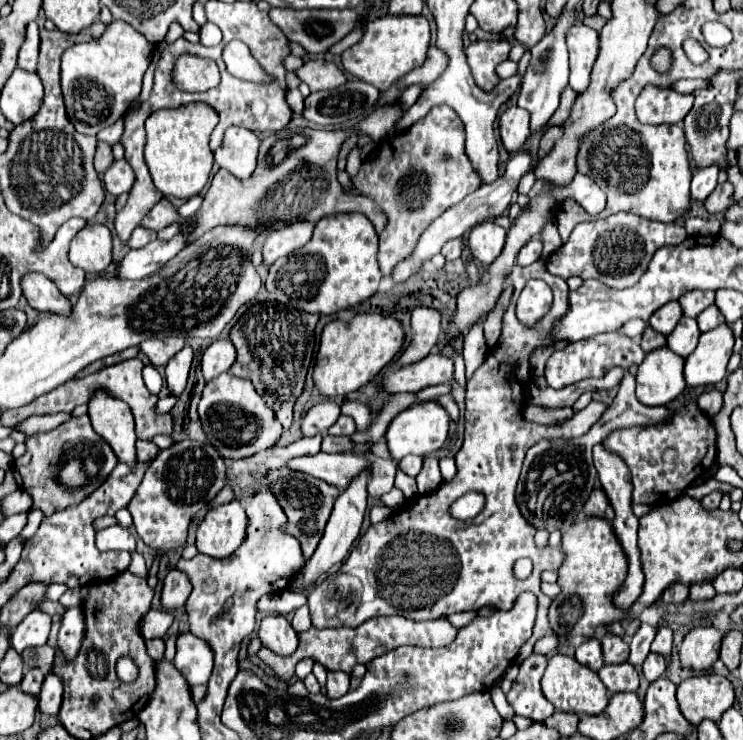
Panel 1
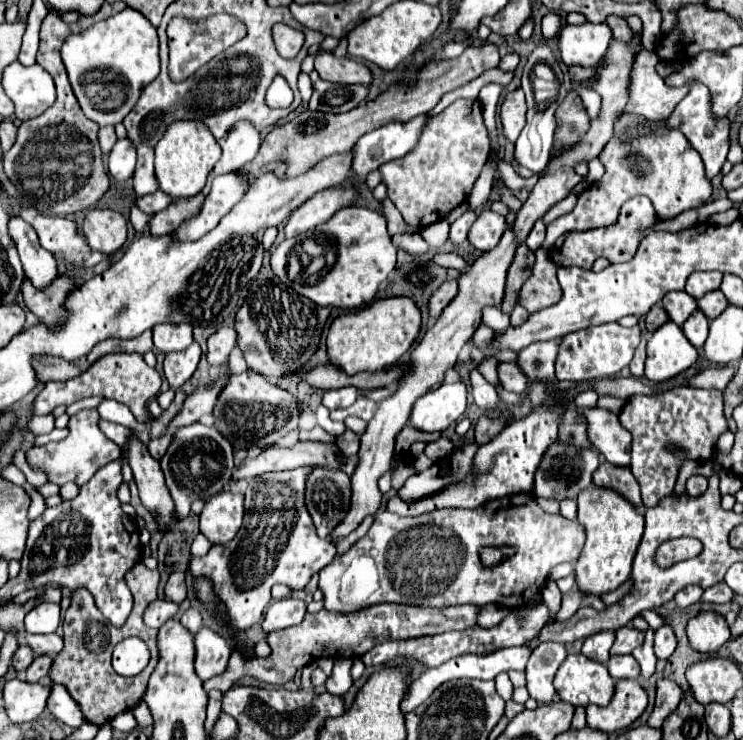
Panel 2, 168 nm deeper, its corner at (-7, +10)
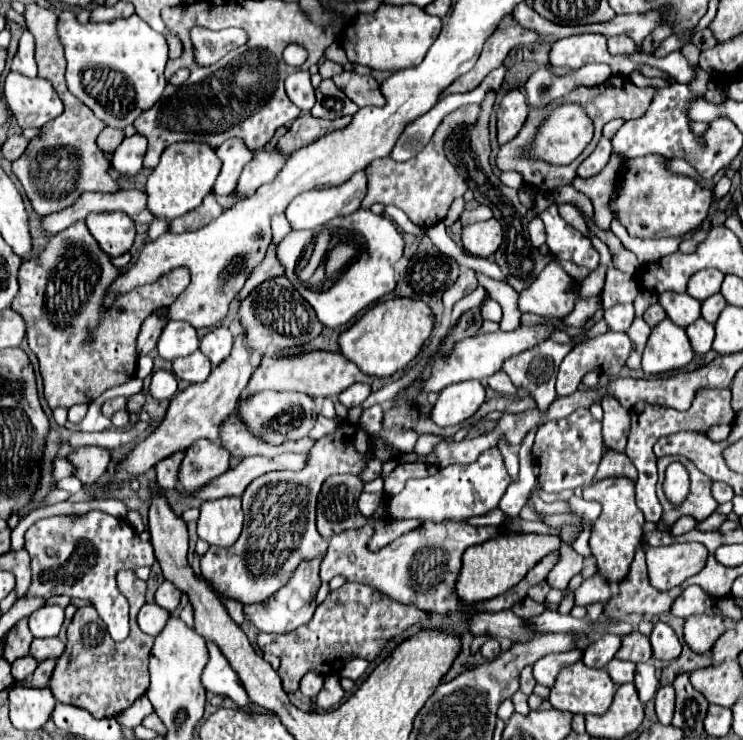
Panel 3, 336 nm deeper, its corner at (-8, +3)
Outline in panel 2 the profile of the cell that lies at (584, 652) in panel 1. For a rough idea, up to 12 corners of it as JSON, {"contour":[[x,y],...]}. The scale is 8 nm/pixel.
{"contour":[[613,631],[585,639],[583,655],[607,663],[615,641]]}

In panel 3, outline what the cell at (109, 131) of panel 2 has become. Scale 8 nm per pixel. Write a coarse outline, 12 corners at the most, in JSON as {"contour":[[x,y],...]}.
{"contour":[[104,128],[98,146],[104,152],[114,152],[124,140],[124,130]]}

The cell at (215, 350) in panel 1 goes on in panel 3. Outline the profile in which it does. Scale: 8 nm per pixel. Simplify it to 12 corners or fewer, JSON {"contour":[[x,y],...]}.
{"contour":[[220,326],[200,340],[212,366],[228,358],[232,334]]}

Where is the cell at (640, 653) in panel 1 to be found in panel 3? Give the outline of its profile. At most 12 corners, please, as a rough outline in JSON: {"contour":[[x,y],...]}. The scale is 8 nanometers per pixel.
{"contour":[[636,664],[634,678],[640,702],[646,704],[658,690],[656,668]]}

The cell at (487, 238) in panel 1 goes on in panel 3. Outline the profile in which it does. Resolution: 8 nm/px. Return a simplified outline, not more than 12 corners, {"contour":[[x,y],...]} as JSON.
{"contour":[[496,218],[462,228],[464,250],[488,258],[502,242]]}

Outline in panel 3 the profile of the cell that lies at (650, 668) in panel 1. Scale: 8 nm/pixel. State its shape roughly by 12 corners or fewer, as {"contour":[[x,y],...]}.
{"contour":[[656,622],[650,644],[656,660],[670,662],[682,652],[678,636]]}

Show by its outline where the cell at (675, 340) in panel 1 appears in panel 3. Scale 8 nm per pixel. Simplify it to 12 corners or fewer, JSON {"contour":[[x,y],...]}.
{"contour":[[698,318],[686,328],[696,354],[712,348],[714,324]]}

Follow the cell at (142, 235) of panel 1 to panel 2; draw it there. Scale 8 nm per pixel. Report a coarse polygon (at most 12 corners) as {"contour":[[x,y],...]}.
{"contour":[[203,193],[173,201],[149,219],[151,235],[167,235],[199,211]]}

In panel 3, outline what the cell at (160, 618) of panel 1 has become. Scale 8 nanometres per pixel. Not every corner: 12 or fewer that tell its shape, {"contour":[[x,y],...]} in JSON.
{"contour":[[144,604],[138,612],[138,626],[158,636],[170,612],[158,604]]}

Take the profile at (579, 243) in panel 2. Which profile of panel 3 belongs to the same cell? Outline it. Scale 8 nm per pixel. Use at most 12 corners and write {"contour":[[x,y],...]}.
{"contour":[[552,202],[540,214],[558,260],[596,270],[598,252]]}

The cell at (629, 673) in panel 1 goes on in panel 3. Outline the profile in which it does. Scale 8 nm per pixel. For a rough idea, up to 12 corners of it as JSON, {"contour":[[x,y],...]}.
{"contour":[[612,658],[606,666],[614,684],[634,680],[634,662]]}

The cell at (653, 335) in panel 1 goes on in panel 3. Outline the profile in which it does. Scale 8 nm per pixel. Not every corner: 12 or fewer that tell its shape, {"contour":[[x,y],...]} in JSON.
{"contour":[[660,304],[648,306],[644,320],[648,326],[656,326],[666,318]]}

